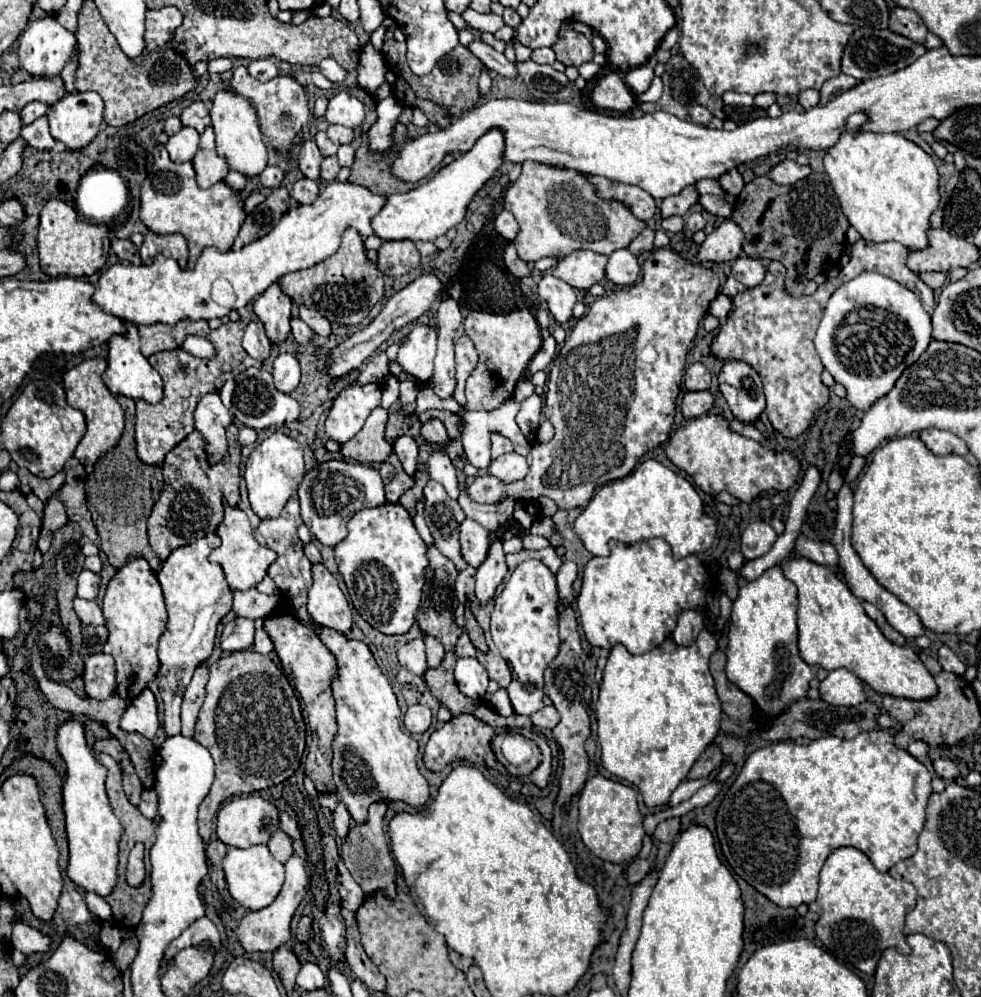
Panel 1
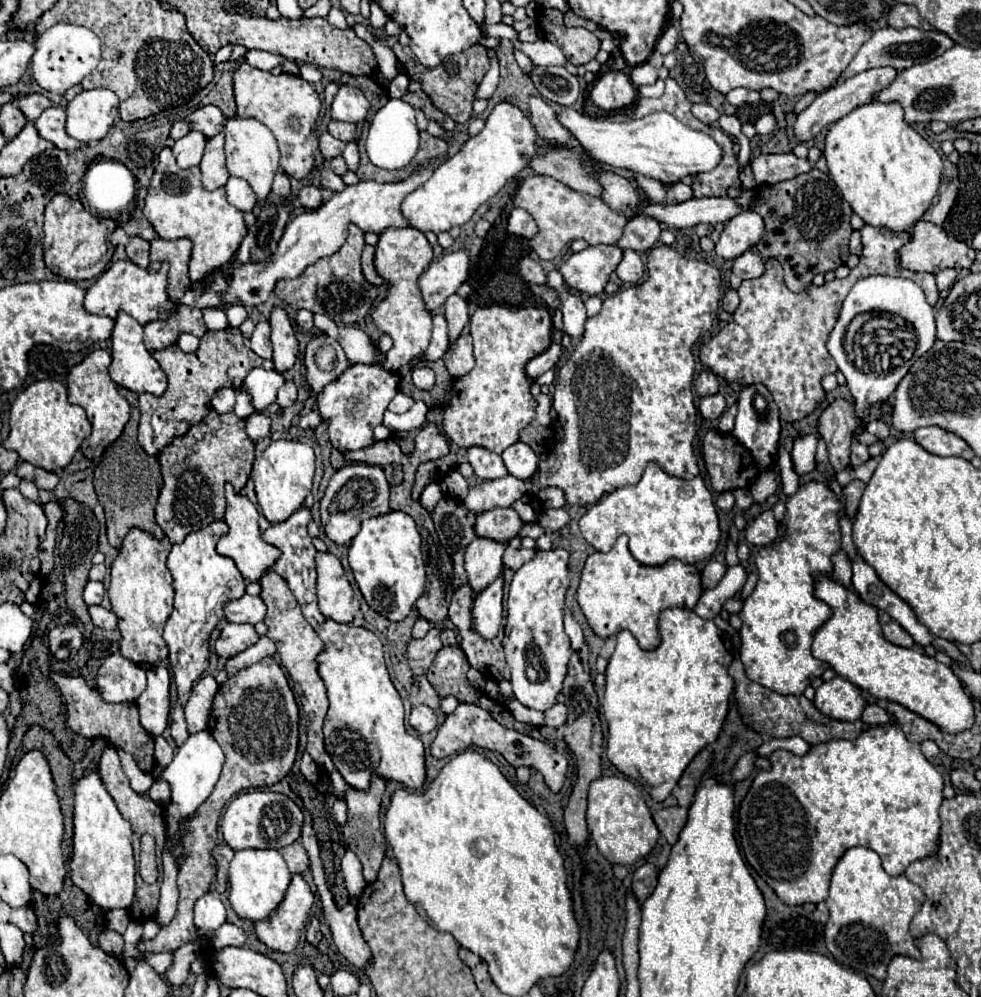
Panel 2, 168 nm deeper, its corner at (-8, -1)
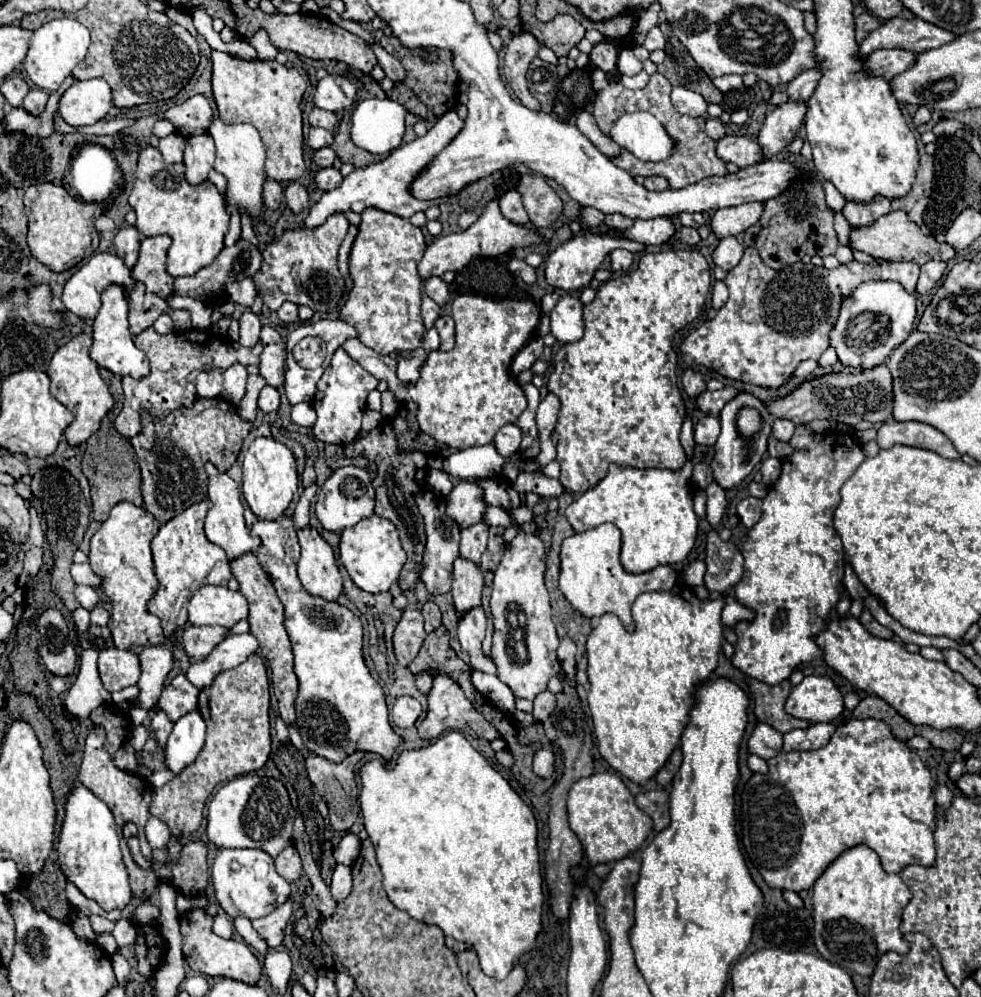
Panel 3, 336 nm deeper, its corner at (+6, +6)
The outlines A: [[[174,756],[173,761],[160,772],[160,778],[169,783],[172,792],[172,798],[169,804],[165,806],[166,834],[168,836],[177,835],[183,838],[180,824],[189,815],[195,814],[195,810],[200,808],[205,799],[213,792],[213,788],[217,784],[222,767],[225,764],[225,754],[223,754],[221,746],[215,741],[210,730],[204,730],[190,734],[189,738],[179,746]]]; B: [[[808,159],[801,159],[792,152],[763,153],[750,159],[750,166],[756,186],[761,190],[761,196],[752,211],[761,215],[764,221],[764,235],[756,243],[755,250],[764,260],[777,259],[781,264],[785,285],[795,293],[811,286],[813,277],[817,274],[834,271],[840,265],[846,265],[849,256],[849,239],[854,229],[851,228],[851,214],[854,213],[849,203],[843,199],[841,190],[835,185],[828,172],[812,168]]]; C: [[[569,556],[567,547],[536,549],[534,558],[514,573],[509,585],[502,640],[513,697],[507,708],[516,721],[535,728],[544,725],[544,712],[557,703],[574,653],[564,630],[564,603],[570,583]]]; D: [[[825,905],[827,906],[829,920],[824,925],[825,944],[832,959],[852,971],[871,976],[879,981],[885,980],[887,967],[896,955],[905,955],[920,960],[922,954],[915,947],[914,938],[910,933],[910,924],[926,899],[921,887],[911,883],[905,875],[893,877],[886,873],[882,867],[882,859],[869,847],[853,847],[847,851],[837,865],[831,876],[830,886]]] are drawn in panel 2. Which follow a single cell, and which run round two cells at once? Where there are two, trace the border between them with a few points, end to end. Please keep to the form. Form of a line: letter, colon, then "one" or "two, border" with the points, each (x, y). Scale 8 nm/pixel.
A: one
B: two, border (811, 169), (787, 180), (780, 180), (774, 184), (761, 185), (759, 187)
C: two, border (513, 697), (522, 704), (543, 712)
D: one

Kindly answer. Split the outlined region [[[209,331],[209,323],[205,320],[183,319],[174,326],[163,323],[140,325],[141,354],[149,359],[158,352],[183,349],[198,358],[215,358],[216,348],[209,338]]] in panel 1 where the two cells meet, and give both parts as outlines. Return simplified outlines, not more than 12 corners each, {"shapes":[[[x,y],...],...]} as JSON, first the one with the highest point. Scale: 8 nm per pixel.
{"shapes":[[[205,320],[140,325],[141,354],[182,349],[184,338],[209,337]],[[209,337],[184,338],[182,349],[212,359],[216,348]]]}

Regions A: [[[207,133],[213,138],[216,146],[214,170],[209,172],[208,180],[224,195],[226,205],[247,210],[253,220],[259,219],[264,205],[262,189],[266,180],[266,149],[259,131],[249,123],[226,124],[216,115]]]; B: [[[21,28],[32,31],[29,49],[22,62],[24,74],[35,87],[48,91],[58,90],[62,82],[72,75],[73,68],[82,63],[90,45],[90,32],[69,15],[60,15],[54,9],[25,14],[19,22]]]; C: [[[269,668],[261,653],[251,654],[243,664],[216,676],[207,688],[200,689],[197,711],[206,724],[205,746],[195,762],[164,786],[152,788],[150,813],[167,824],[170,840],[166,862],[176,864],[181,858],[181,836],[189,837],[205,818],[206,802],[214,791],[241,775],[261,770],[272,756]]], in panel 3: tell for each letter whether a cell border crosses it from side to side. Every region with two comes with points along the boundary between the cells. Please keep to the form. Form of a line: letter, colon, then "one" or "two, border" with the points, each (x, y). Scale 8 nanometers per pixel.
A: two, border (214, 169), (227, 181), (227, 189), (224, 195)
B: two, border (59, 15), (46, 20), (32, 31)
C: one

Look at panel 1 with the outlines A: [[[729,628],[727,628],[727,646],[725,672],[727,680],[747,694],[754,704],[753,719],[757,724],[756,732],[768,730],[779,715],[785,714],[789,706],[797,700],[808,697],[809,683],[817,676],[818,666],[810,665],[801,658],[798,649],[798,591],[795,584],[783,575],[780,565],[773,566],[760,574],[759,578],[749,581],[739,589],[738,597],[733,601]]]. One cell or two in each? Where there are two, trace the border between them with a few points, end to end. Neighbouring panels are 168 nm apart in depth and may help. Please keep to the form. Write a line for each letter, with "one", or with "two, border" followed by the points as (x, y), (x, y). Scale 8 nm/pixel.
A: one

